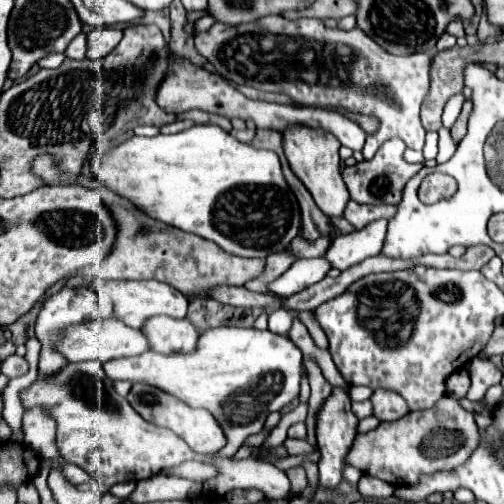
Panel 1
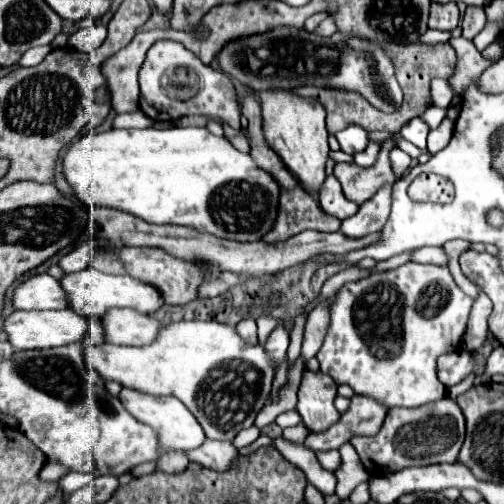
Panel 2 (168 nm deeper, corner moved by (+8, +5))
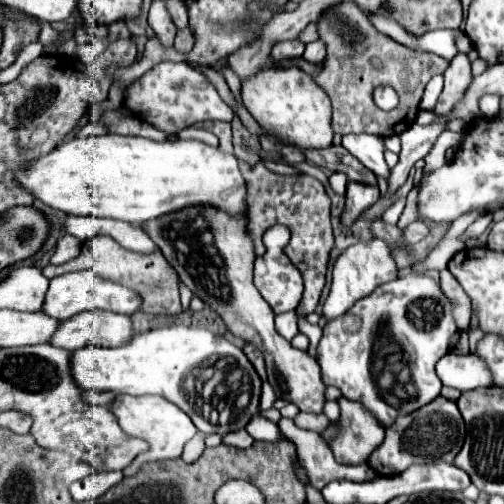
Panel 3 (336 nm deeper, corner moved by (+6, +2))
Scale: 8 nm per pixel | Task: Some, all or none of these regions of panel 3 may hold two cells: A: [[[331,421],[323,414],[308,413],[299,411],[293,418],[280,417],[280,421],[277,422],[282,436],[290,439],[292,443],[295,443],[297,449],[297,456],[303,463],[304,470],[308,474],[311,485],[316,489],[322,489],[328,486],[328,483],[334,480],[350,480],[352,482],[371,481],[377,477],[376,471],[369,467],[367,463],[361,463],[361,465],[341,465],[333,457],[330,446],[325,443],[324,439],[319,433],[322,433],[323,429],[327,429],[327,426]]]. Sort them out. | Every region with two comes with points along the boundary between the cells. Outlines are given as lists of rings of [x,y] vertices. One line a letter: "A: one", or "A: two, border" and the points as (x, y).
A: two, border (293, 418), (294, 423), (302, 429), (314, 431), (318, 434)

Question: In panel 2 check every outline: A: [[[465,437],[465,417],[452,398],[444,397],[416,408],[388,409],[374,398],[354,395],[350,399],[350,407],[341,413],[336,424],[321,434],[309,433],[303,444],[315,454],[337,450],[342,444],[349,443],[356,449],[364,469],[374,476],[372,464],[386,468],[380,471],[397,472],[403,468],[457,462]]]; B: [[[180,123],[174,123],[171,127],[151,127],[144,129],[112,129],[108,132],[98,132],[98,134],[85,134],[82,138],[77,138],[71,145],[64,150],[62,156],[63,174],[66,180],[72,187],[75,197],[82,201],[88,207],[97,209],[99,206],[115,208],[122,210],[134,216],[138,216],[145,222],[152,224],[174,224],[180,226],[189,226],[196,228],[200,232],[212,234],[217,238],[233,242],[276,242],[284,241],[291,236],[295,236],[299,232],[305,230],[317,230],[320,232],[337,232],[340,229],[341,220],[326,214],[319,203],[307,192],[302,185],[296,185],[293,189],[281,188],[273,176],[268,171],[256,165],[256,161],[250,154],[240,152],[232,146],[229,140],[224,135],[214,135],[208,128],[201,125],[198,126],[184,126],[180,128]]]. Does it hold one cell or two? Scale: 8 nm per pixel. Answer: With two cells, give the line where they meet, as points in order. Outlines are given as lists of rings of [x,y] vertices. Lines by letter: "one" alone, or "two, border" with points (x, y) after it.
A: two, border (389, 409), (378, 431), (367, 435), (357, 434), (349, 442)
B: two, border (281, 188), (277, 216), (272, 229), (263, 240)

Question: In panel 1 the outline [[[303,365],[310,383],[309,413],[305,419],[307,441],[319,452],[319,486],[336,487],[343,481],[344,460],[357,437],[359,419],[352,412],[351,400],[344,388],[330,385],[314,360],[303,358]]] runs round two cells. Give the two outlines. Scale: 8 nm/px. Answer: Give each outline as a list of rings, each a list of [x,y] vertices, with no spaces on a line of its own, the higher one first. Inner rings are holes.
[[[303,358],[303,365],[306,368],[307,378],[310,383],[309,413],[305,419],[307,425],[307,441],[316,447],[315,424],[316,412],[320,410],[320,406],[326,397],[332,393],[333,386],[323,377],[322,371],[318,368],[314,360]]]
[[[333,387],[330,396],[326,397],[316,412],[315,437],[316,451],[319,452],[319,486],[336,487],[343,481],[343,465],[347,453],[357,437],[359,419],[352,412],[351,400],[344,388]]]

